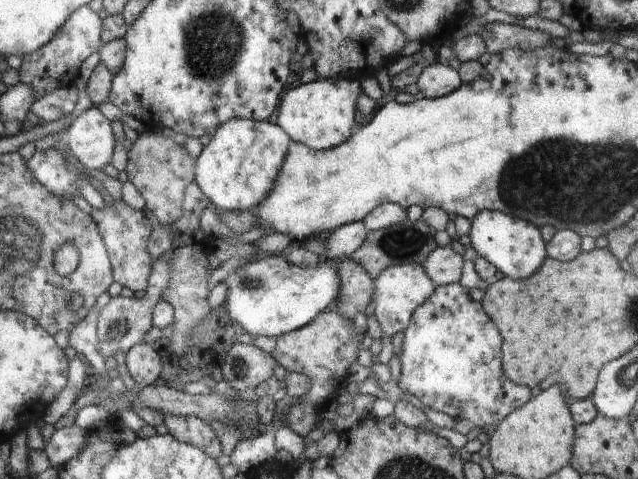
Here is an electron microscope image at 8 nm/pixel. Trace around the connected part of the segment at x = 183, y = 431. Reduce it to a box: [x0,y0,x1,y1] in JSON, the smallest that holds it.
[165,414,222,458]

